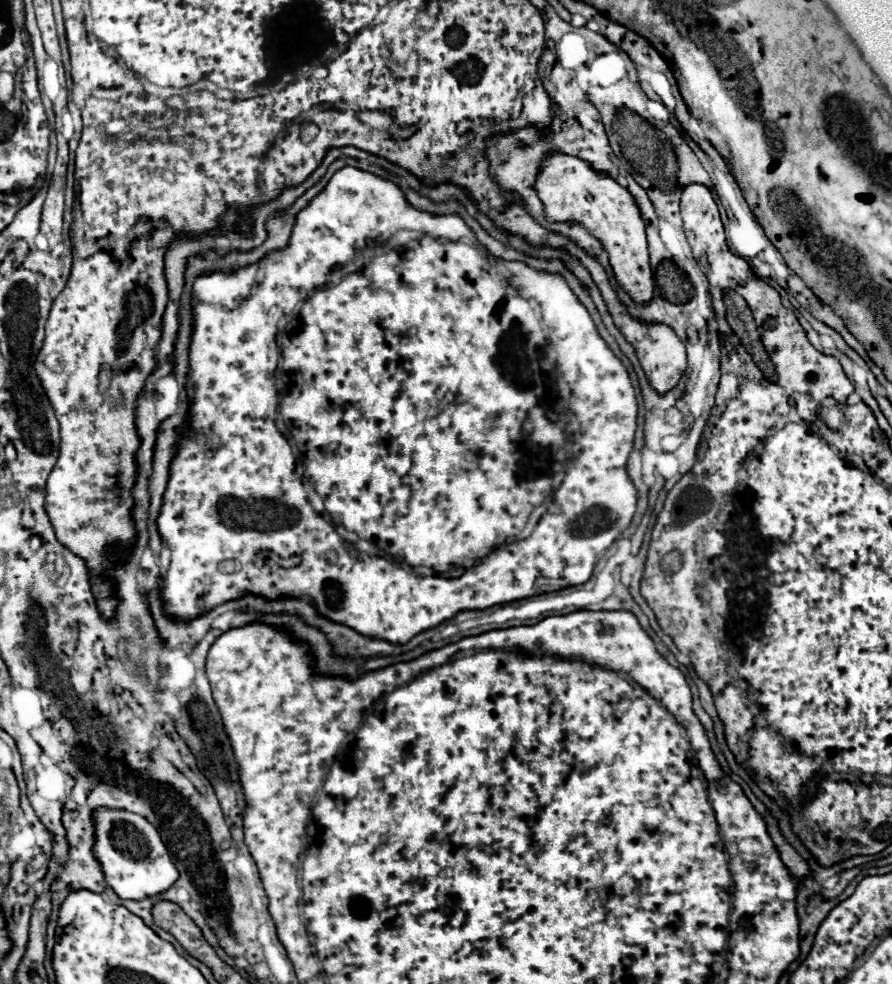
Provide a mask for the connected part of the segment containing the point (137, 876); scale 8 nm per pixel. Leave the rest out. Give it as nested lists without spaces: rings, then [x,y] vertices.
[[[100,808],[94,814],[96,846],[94,854],[104,870],[108,886],[124,900],[144,900],[166,892],[176,880],[178,870],[158,834],[158,830],[142,816],[126,810]]]

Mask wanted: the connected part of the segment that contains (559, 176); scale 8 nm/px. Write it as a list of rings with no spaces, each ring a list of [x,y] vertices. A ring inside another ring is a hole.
[[[550,152],[540,160],[540,172],[534,182],[534,190],[544,204],[544,216],[548,222],[568,222],[582,226],[590,236],[602,242],[608,252],[610,266],[616,282],[630,294],[634,302],[648,304],[654,296],[654,280],[648,262],[646,224],[636,198],[620,186],[608,172],[594,170],[586,160]]]

